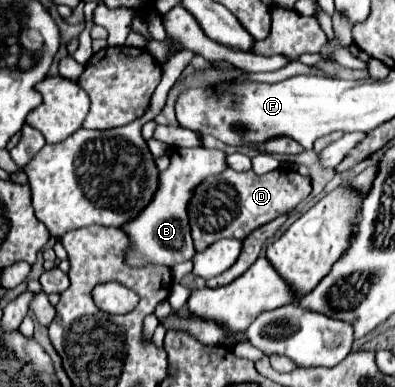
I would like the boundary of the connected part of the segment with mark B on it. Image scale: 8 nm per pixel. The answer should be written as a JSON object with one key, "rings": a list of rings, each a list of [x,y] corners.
{"rings":[[[176,148],[170,154],[170,168],[166,172],[160,172],[160,190],[156,198],[152,200],[152,206],[140,214],[140,218],[134,218],[128,222],[128,226],[122,226],[122,230],[130,236],[132,246],[128,250],[128,264],[140,266],[144,262],[156,262],[162,266],[176,266],[180,262],[194,258],[194,246],[192,236],[188,230],[188,198],[192,196],[192,190],[200,184],[200,180],[208,178],[208,174],[220,174],[228,166],[224,162],[226,154],[220,150],[210,148]]]}

